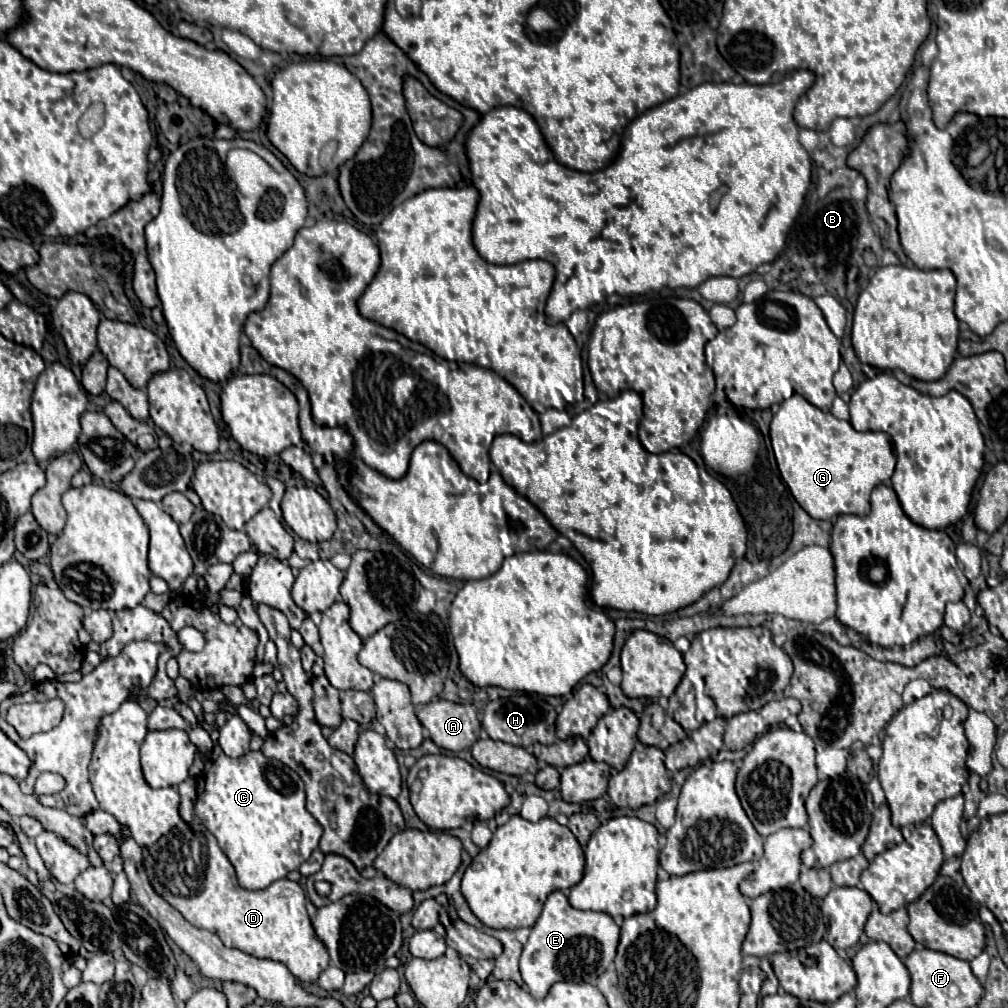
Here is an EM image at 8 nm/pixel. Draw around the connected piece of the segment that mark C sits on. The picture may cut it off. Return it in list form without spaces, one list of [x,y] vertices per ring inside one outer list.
[[[248,752],[240,758],[230,758],[226,754],[210,758],[202,774],[202,786],[198,788],[196,814],[200,822],[214,834],[218,846],[232,862],[238,884],[248,890],[268,888],[272,882],[286,878],[288,872],[296,870],[304,860],[310,858],[322,836],[320,824],[306,810],[302,778],[286,764],[266,758],[262,752]]]

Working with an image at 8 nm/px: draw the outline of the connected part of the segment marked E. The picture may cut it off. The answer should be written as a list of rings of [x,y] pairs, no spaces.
[[[556,890],[548,896],[538,922],[530,930],[530,938],[520,956],[522,980],[534,998],[544,998],[554,982],[590,982],[602,974],[616,956],[620,926],[606,912],[584,912],[568,904],[568,898]]]

